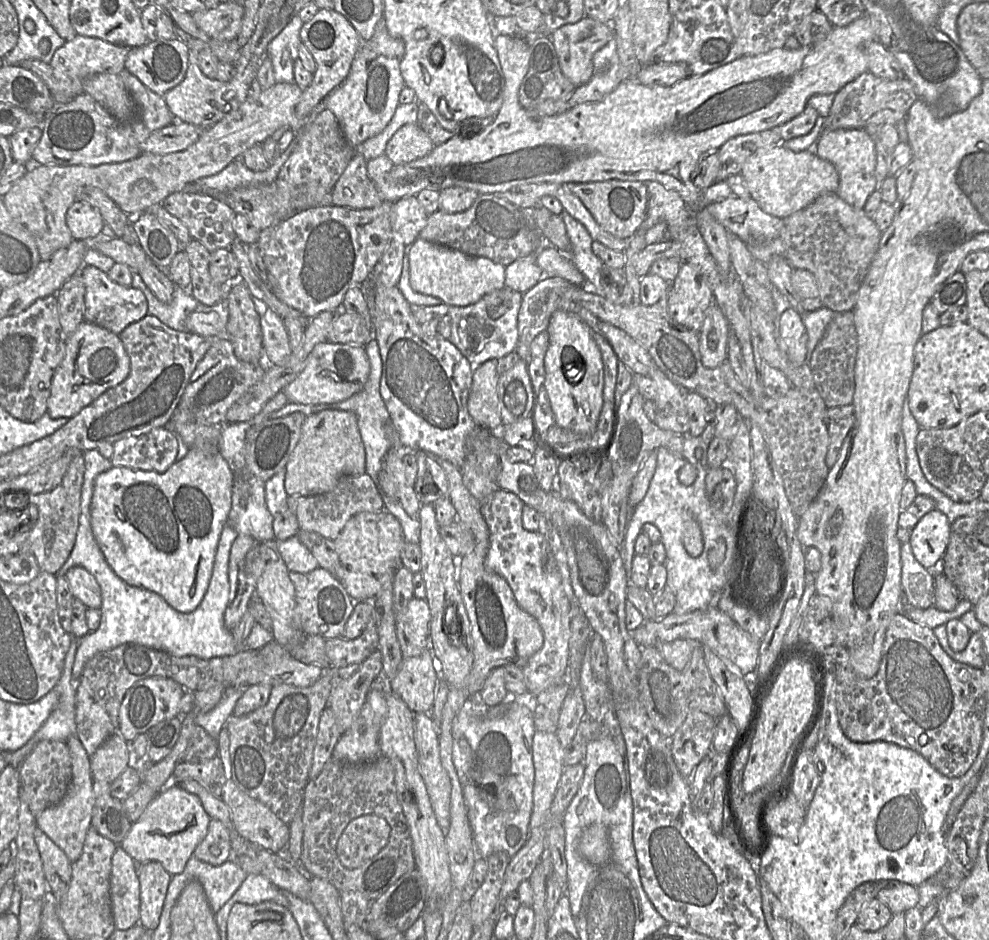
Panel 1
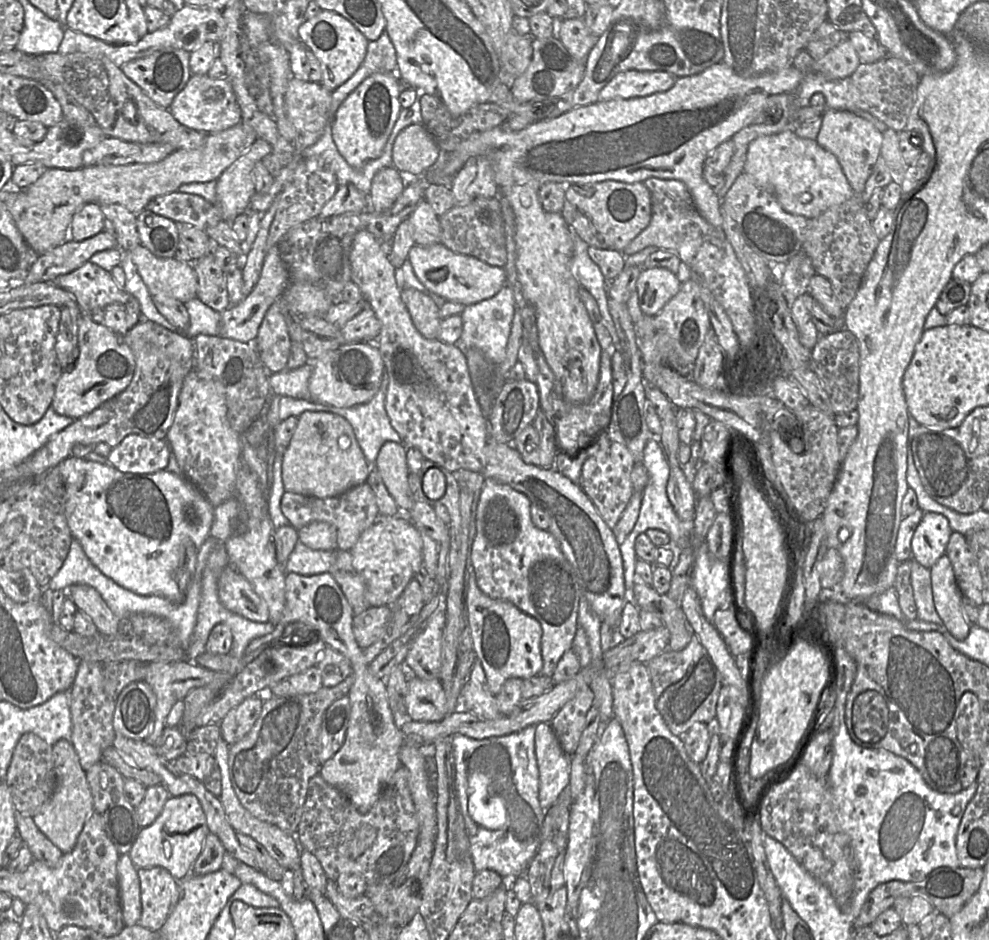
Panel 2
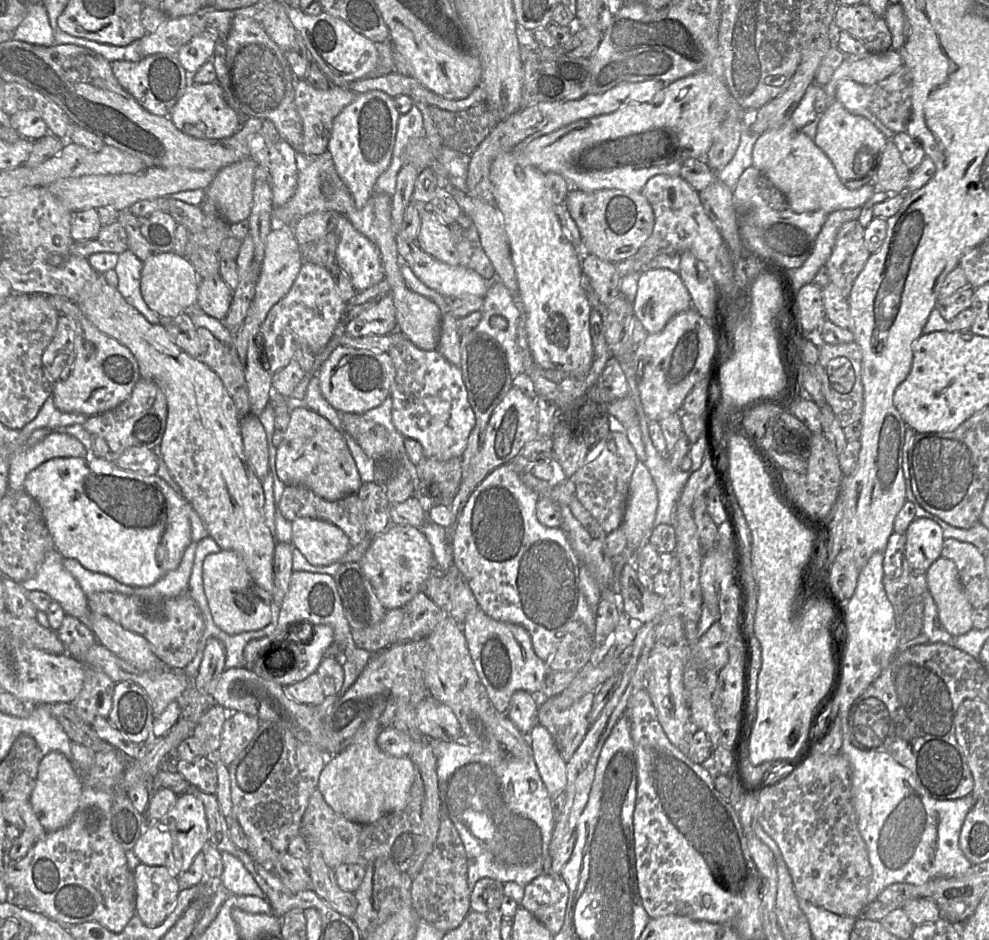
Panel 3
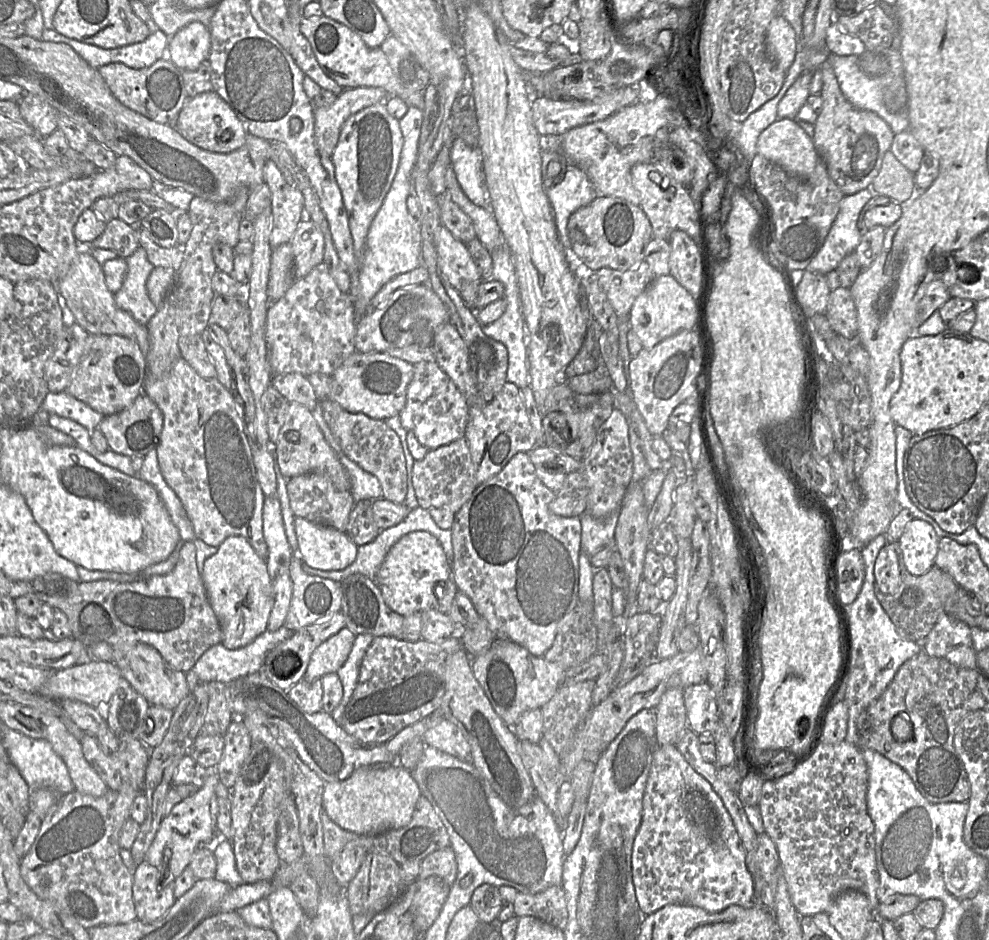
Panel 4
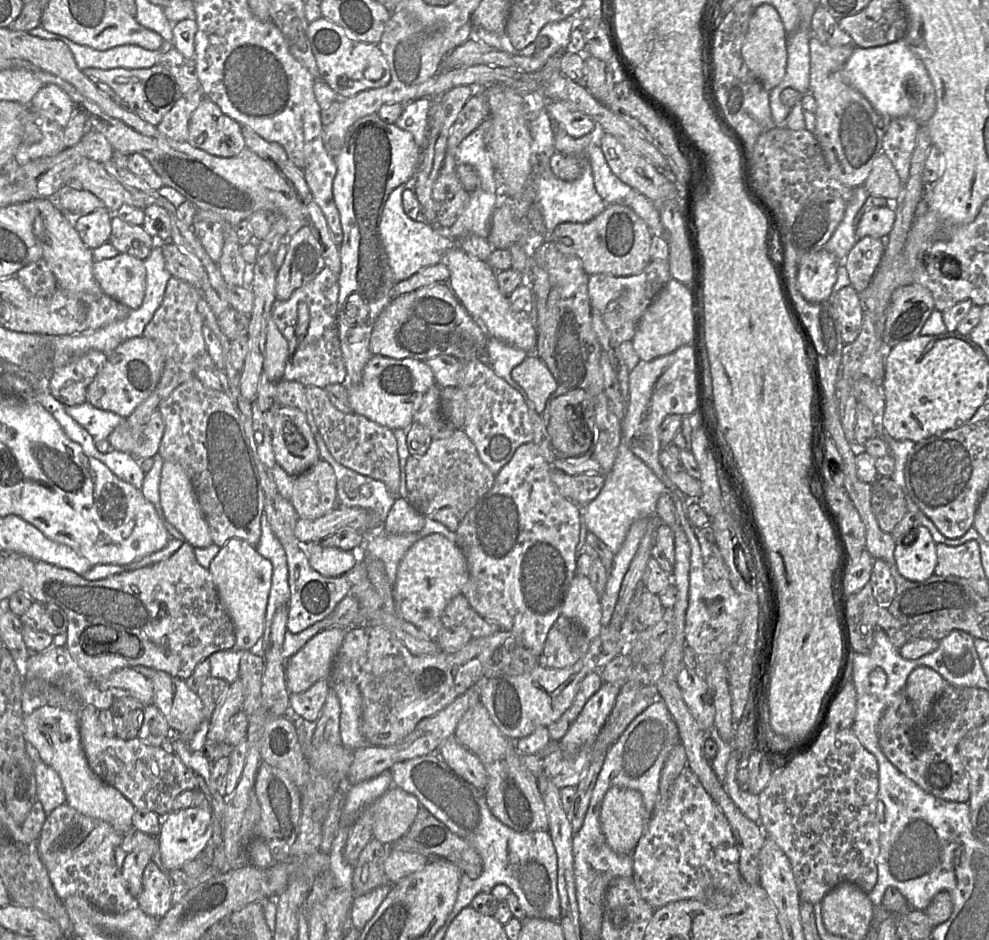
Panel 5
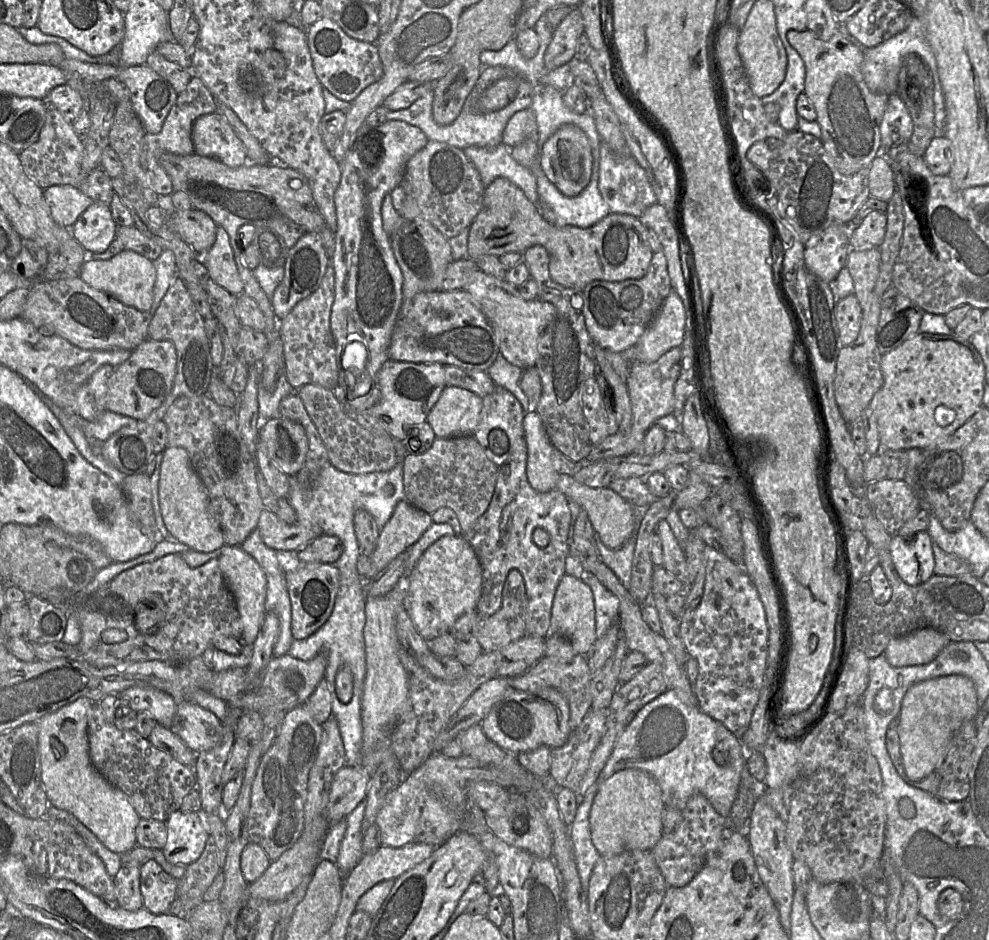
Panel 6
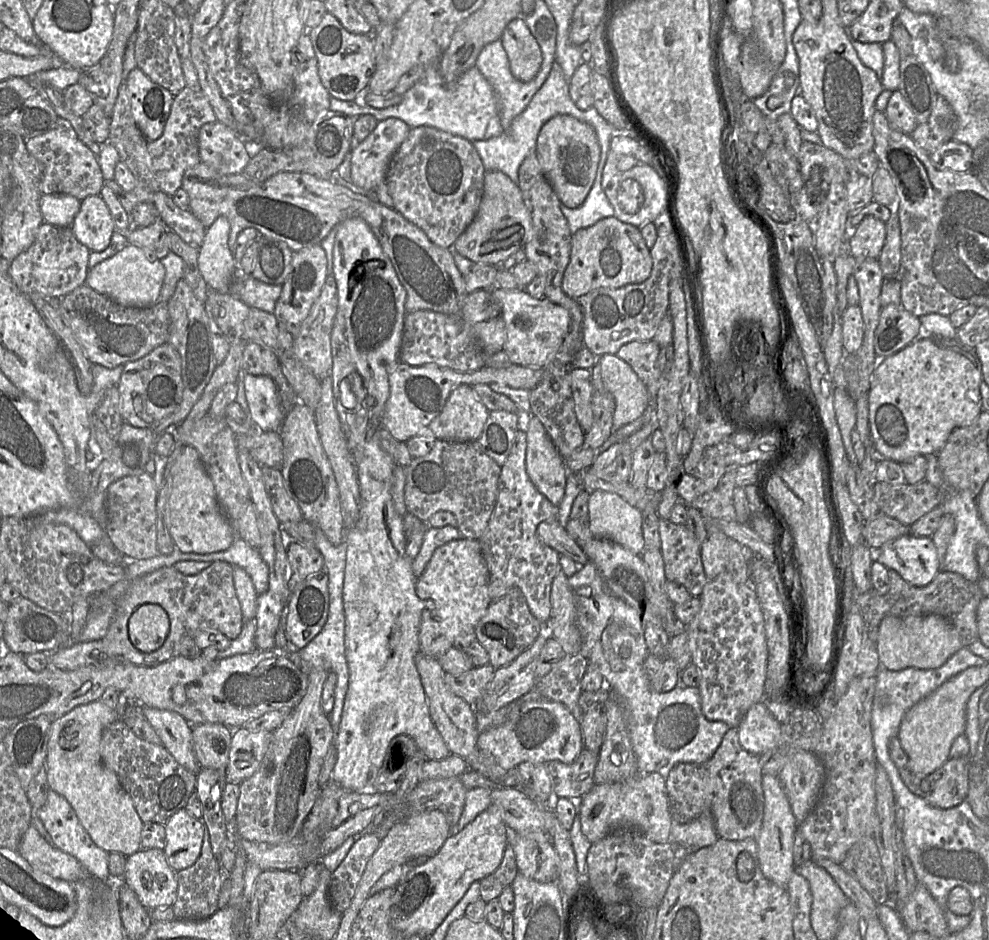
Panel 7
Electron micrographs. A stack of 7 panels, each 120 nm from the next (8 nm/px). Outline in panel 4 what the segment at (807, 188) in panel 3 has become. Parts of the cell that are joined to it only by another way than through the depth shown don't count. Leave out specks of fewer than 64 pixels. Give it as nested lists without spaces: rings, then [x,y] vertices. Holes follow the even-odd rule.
[[[778,118],[759,135],[757,153],[789,175],[808,176],[821,160],[812,138],[794,119]]]

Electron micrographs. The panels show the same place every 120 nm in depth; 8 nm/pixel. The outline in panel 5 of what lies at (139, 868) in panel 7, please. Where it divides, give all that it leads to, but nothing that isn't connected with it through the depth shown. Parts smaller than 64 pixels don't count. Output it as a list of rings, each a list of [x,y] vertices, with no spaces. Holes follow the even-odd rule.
[[[150,860],[144,869],[142,889],[135,903],[146,914],[160,918],[172,906],[174,887],[169,872]]]

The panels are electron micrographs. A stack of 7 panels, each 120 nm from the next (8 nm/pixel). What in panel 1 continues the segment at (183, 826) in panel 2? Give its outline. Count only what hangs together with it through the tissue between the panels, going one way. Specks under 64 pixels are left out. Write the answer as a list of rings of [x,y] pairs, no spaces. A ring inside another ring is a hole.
[[[171,782],[158,792],[118,846],[137,864],[157,861],[171,876],[180,874],[196,847],[205,838],[210,819],[198,796],[187,792],[176,782]]]

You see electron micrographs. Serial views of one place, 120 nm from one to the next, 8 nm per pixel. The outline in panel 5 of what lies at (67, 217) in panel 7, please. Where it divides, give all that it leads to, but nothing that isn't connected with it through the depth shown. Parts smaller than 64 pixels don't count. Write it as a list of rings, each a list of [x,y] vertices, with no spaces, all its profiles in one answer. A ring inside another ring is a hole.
[[[63,187],[53,197],[56,206],[71,219],[105,208],[104,203],[93,193]]]

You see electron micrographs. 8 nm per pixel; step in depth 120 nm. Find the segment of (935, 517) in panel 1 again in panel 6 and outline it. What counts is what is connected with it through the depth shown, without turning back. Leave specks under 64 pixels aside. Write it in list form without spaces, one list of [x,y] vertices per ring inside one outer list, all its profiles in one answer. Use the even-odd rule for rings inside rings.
[[[925,531],[913,536],[892,535],[890,554],[900,578],[915,586],[926,582],[934,575],[933,542]]]

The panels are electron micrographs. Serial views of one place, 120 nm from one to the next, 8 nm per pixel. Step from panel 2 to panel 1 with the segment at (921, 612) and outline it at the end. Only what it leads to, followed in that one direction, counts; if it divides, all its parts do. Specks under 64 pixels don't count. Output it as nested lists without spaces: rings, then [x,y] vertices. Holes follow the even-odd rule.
[[[909,542],[901,544],[901,563],[901,586],[908,603],[918,609],[932,607],[934,574],[917,561]]]

